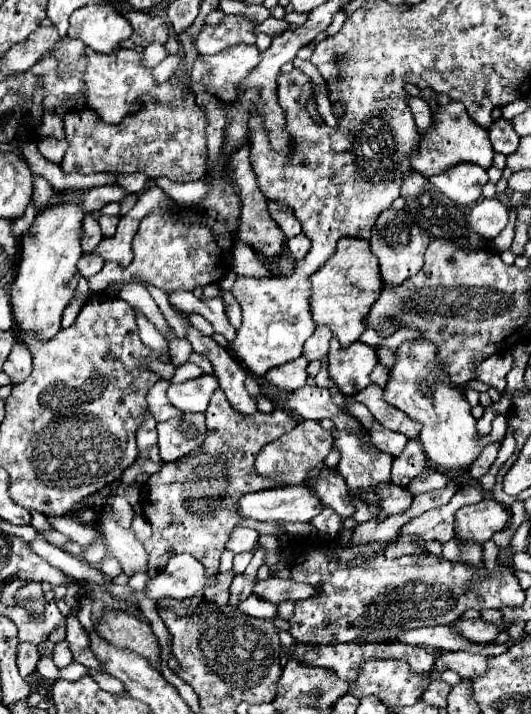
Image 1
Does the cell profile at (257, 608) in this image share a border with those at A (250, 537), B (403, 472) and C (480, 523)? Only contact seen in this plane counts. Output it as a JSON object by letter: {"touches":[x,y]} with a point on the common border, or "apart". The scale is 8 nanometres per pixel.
{"A":"apart","B":"apart","C":"apart"}

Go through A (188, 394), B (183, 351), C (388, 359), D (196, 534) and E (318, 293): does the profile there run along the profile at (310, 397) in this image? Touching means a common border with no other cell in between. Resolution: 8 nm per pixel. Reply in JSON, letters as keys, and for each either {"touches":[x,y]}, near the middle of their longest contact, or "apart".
{"A":"apart","B":"apart","C":"apart","D":{"touches":[290,413]},"E":"apart"}

